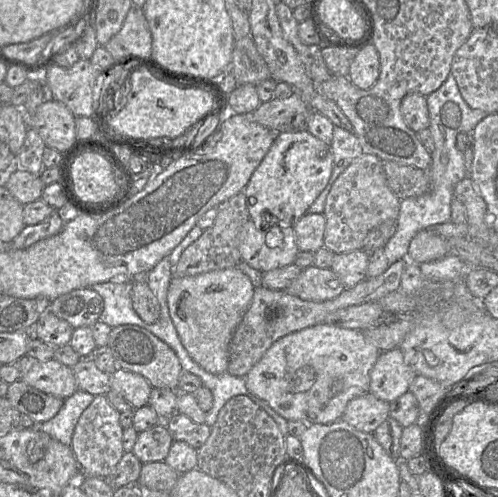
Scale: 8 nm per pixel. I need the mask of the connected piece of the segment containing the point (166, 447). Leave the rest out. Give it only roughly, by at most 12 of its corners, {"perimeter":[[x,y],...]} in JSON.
{"perimeter":[[155,425],[138,433],[132,452],[142,464],[162,462],[173,441]]}

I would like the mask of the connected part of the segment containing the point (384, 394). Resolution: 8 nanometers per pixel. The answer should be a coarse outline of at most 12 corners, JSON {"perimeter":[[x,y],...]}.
{"perimeter":[[397,347],[381,351],[369,392],[391,403],[416,373]]}

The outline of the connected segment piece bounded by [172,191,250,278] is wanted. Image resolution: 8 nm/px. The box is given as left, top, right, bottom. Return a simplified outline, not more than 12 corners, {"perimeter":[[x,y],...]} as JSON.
{"perimeter":[[244,192],[182,252],[172,278],[236,268],[250,219]]}

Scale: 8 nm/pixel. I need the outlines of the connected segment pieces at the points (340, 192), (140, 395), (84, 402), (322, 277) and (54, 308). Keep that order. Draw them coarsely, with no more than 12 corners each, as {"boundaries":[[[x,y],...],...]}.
{"boundaries":[[[363,153],[326,198],[324,247],[363,249],[397,219],[382,160]],[[118,368],[112,391],[135,409],[149,403],[152,386],[138,373]],[[78,389],[52,419],[35,425],[71,446],[94,395]],[[311,265],[284,290],[305,301],[338,297],[330,268]],[[91,288],[50,301],[48,311],[76,329],[98,322],[103,299]]]}

